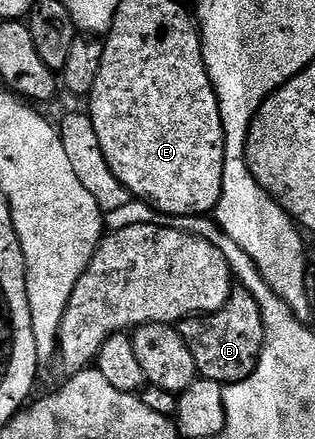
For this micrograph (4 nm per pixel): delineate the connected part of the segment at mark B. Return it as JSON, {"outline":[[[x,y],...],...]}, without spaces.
{"outline":[[[231,289],[224,308],[211,314],[183,318],[180,329],[201,377],[229,384],[244,380],[258,367],[258,358],[266,339],[266,325],[260,316],[260,306],[247,290]]]}

